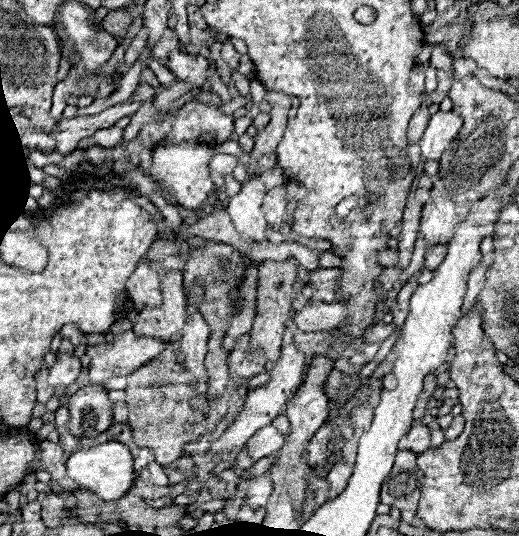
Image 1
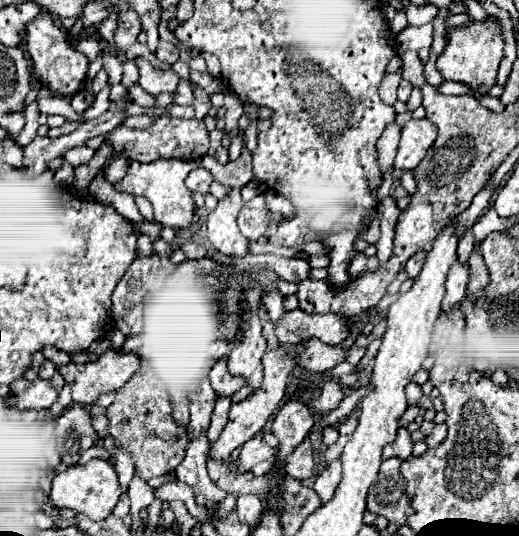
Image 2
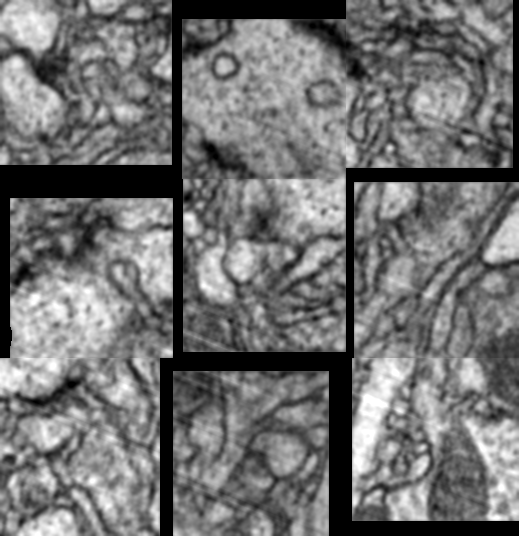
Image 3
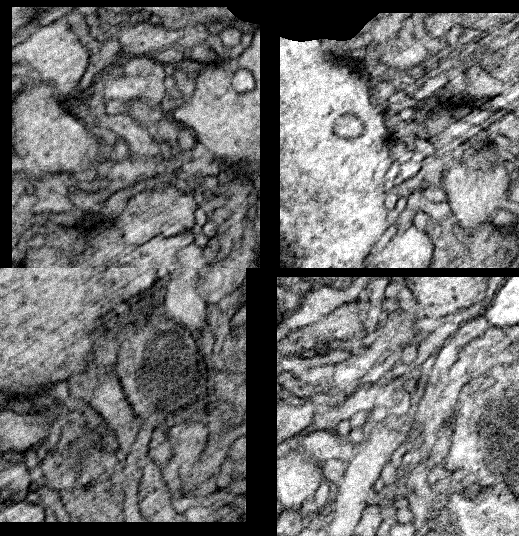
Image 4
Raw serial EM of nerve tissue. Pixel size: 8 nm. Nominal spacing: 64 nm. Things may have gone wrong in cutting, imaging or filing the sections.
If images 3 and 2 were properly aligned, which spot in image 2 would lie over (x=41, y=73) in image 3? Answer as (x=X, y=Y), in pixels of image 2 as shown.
(x=67, y=38)

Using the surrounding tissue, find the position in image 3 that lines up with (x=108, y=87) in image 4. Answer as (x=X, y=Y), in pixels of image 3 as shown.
(x=82, y=52)

